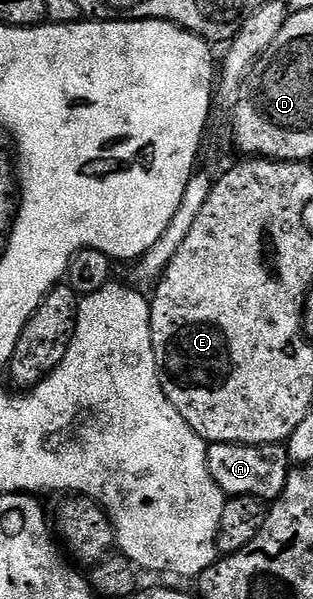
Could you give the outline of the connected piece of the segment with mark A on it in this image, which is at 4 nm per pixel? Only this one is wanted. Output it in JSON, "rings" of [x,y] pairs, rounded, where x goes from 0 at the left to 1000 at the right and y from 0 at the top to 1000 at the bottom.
{"rings":[[[674,741],[661,750],[668,788],[716,830],[815,828],[843,838],[875,838],[911,818],[917,790],[936,775],[904,741]]]}

